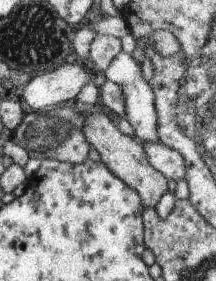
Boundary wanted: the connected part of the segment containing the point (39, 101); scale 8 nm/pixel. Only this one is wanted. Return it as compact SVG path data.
M76 61L64 63L46 74L30 79L24 86L21 97L32 110L40 110L62 102L73 102L85 84L99 80L100 76L88 65L81 67Z

